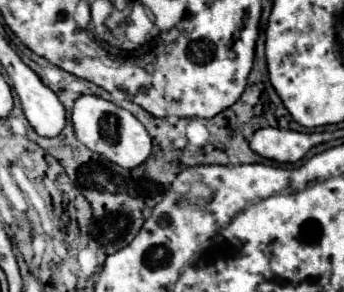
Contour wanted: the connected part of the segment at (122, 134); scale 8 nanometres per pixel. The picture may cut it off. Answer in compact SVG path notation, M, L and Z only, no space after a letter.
M82 95L74 103L72 111L72 123L74 123L74 133L76 137L90 149L96 149L102 153L108 161L124 167L124 169L134 169L140 163L144 163L152 151L152 141L144 125L126 109L96 97L96 95Z

